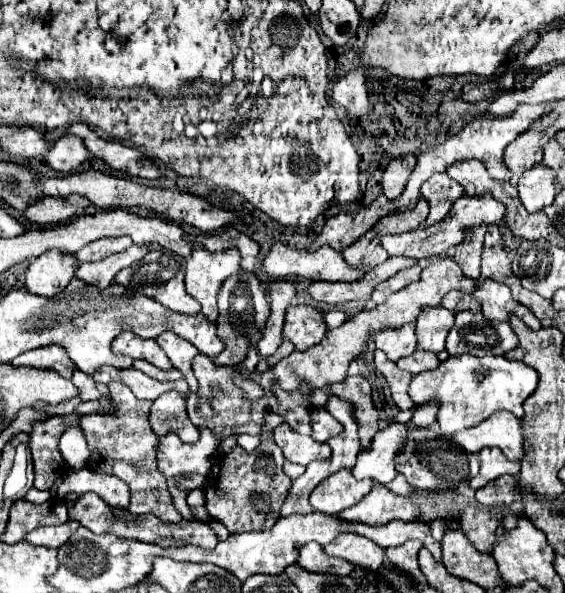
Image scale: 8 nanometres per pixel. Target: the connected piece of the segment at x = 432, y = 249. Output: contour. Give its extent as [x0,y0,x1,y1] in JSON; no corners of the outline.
[382,196,504,258]

